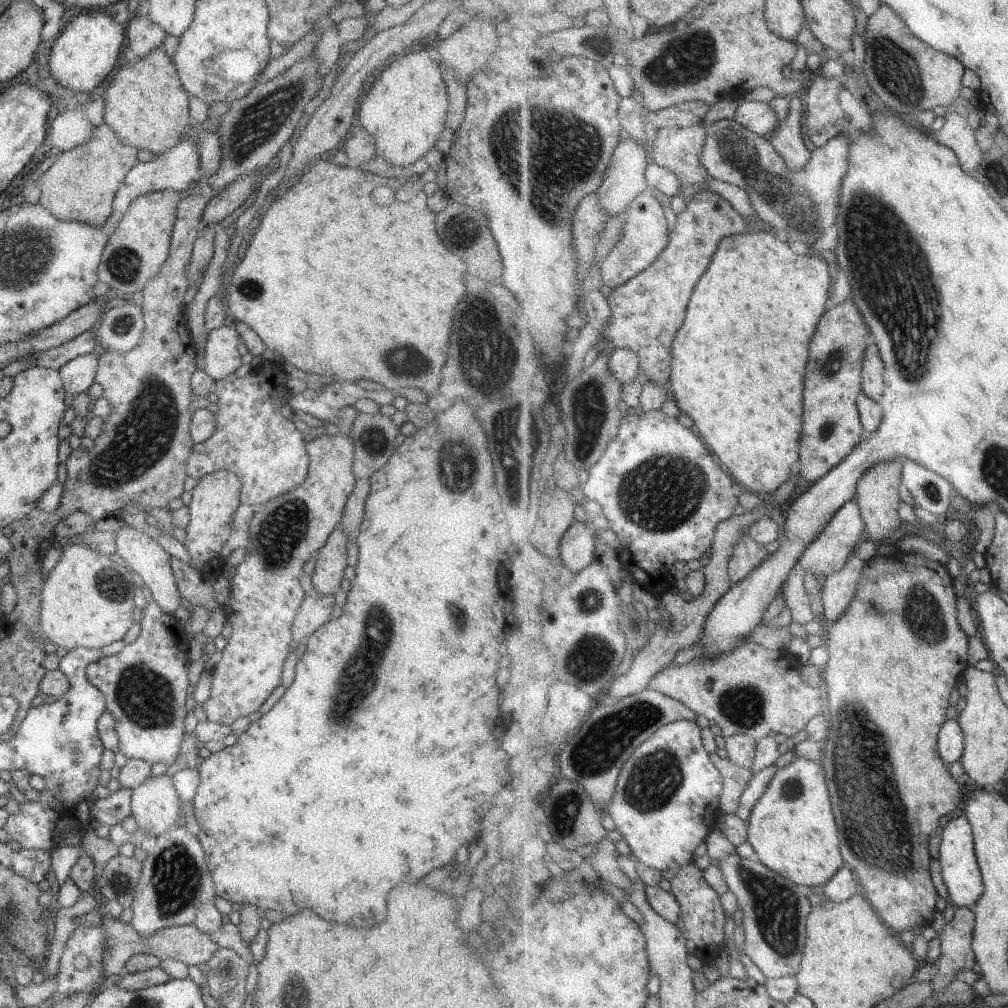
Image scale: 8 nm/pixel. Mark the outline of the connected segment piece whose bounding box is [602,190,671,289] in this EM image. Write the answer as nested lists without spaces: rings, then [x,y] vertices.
[[[651,190],[642,194],[642,196],[638,196],[632,202],[628,212],[630,212],[628,214],[630,220],[628,220],[628,226],[624,230],[622,240],[610,252],[610,256],[603,261],[604,272],[602,272],[602,278],[604,278],[604,285],[613,289],[624,286],[628,281],[632,281],[634,277],[649,269],[662,256],[662,253],[670,246],[671,242],[666,210]]]

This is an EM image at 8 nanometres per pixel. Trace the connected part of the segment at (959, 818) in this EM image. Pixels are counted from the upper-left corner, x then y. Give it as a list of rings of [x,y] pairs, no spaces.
[[[957,814],[947,824],[941,838],[939,860],[941,861],[943,879],[949,891],[949,900],[956,907],[975,907],[985,893],[986,887],[975,845],[975,830],[966,814]]]

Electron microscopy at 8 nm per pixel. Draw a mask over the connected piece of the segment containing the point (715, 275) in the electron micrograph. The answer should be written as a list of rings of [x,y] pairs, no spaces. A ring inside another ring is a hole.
[[[747,226],[742,234],[726,237],[721,242],[718,252],[714,254],[712,264],[708,272],[702,276],[701,282],[698,282],[693,300],[690,303],[690,314],[686,320],[686,326],[682,328],[682,334],[678,334],[673,348],[673,373],[672,386],[677,399],[680,410],[688,412],[688,414],[696,420],[698,432],[702,434],[702,438],[706,440],[706,444],[710,446],[710,450],[720,456],[723,468],[740,482],[747,490],[758,492],[760,496],[767,493],[771,494],[781,489],[793,474],[800,467],[801,462],[801,442],[804,426],[804,390],[806,390],[806,372],[808,372],[808,362],[810,362],[810,346],[814,340],[814,334],[821,326],[822,318],[825,317],[828,310],[828,302],[830,302],[830,294],[832,294],[832,274],[830,274],[830,264],[820,258],[820,256],[802,256],[804,251],[802,247],[792,250],[787,242],[782,242],[780,238],[776,238],[772,232],[754,231]]]

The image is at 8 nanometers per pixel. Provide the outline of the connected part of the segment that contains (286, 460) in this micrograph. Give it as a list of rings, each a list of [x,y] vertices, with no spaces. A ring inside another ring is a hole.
[[[263,362],[246,376],[237,378],[236,375],[227,376],[225,379],[215,381],[214,392],[218,396],[218,411],[214,413],[216,420],[215,429],[210,439],[203,443],[194,443],[190,450],[190,458],[186,462],[186,474],[190,478],[199,480],[207,474],[219,470],[230,471],[242,482],[239,500],[241,504],[264,504],[270,498],[276,498],[282,492],[292,490],[304,478],[309,467],[309,456],[306,452],[307,439],[303,433],[296,429],[294,423],[284,417],[278,408],[286,403],[285,383],[287,375],[277,363]]]

